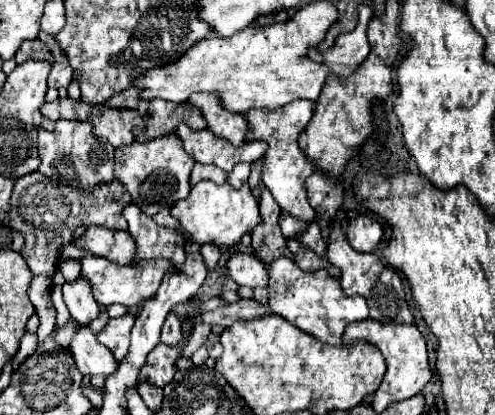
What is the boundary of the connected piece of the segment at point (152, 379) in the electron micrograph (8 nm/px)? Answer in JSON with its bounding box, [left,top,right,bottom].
[139,319,193,387]

